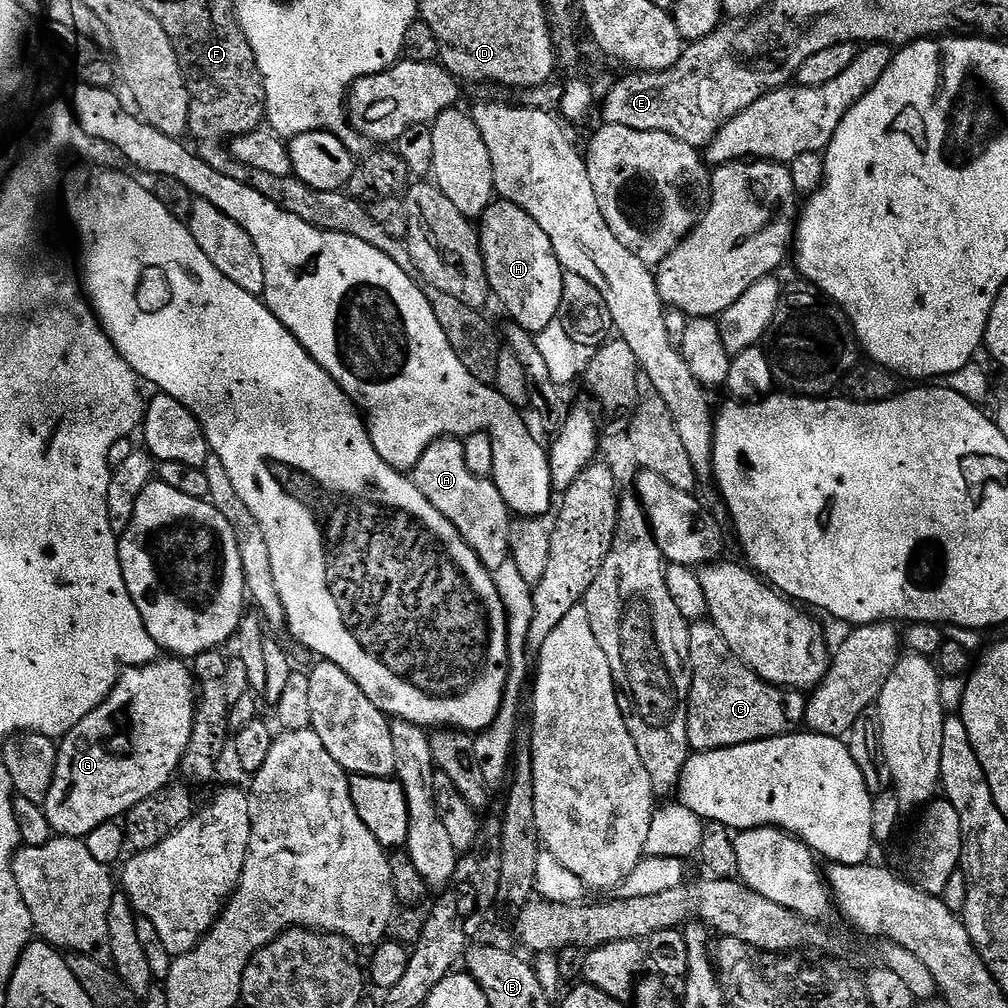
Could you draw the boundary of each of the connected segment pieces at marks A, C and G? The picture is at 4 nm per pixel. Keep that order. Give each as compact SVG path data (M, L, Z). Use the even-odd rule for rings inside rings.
M445 438L433 442L412 469L410 479L414 486L418 486L418 490L422 490L430 506L441 512L458 530L458 534L462 534L470 550L478 554L489 572L495 574L509 563L514 527L513 513L495 482L470 474L466 466L464 446L459 439Z
M693 631L692 693L688 699L688 747L693 753L789 735L805 723L805 709L803 691L765 683L732 655L719 632Z
M160 658L143 668L127 669L107 701L82 718L82 722L59 741L54 782L42 805L57 837L87 838L95 828L119 821L134 806L163 792L173 783L175 776L172 775L184 763L196 722L198 680L196 676L196 680L192 677L193 669L188 669L183 659L164 659L168 660Z

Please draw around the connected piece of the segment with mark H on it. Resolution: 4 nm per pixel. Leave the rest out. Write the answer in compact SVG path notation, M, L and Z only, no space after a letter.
M507 202L493 203L484 213L478 224L480 234L480 249L484 255L484 265L488 271L488 280L492 284L491 291L508 307L508 312L515 323L521 324L526 331L533 334L540 333L550 323L558 319L564 303L564 269L560 267L560 260L554 254L552 240L546 238L546 230L526 214L518 206Z

